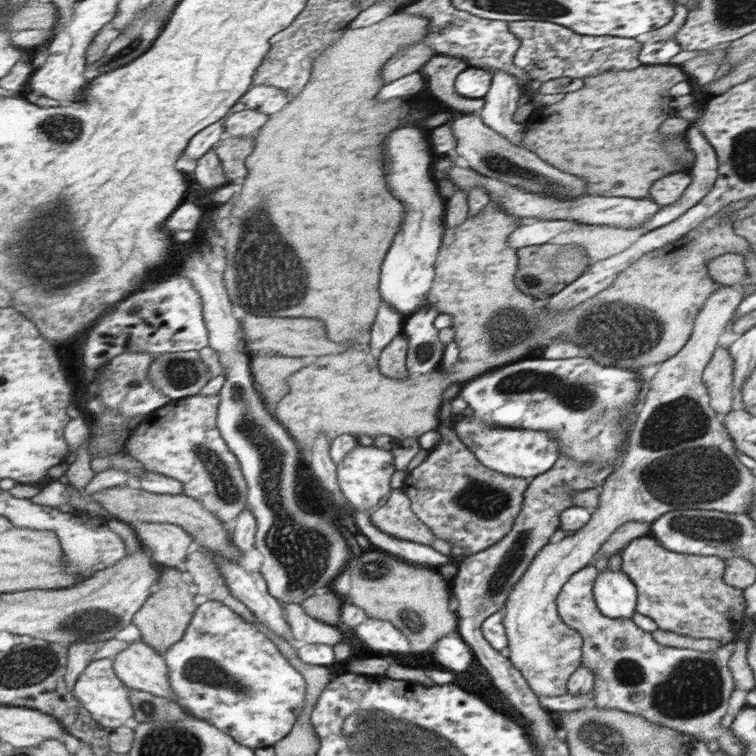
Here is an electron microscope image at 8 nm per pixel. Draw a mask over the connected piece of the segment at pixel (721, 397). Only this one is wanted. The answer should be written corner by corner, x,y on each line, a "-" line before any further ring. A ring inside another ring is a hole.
724,347
714,352
713,358
705,368
704,380
709,387
710,400
714,411
727,414
733,410
734,403
734,359
730,350

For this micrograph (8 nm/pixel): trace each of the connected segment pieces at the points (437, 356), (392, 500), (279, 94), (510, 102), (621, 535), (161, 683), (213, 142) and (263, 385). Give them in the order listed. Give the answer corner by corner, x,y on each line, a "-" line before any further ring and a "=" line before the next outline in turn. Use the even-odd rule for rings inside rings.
427,304
428,308
418,310
402,323
402,334
409,338
409,374
422,375
440,366
444,354
444,345
438,337
438,328
434,326
438,309
=
394,489
382,508
373,510
372,524
392,538
424,544
438,550
440,554
451,556
452,545
430,530
411,509
410,497
400,489
=
254,86
250,91
246,92
241,100
246,105
246,109
257,110
262,114
270,115
280,112
290,98
284,90
276,88
276,86
=
494,70
492,75
492,86
489,88
488,94
483,96
485,103
482,110
479,112
480,117
484,121
486,126
492,128
509,140
514,146
520,146
520,148
526,148
524,145
524,136
526,136
527,127
526,124
516,123
514,121
514,112
518,110
519,100
524,94
522,83
516,78
516,76
507,73
504,70
=
630,522
622,524
612,535
602,543
600,550
593,556
591,564
596,564
600,558
609,559
610,556
620,552
632,540
649,536
651,532
651,524
648,522
=
144,639
133,642
126,651
114,658
117,674
129,688
152,692
180,703
182,697
172,686
170,668
165,655
=
218,120
218,123
212,124
193,138
193,142
189,144
185,152
186,156
182,156
182,160
186,162
182,170
186,170
186,174
195,172
199,168
199,161
217,146
218,141
222,139
223,132
224,121
=
259,353
252,355
254,384
258,386
258,392
262,392
262,398
266,400
266,404
280,402
282,396
288,392
288,382
286,378
290,374
294,374
296,370
300,370
304,364
298,356
280,356
276,354

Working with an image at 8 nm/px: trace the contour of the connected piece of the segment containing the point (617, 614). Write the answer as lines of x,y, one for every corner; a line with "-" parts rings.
622,570
598,571
594,584
597,607
610,618
628,618
636,612
637,588

